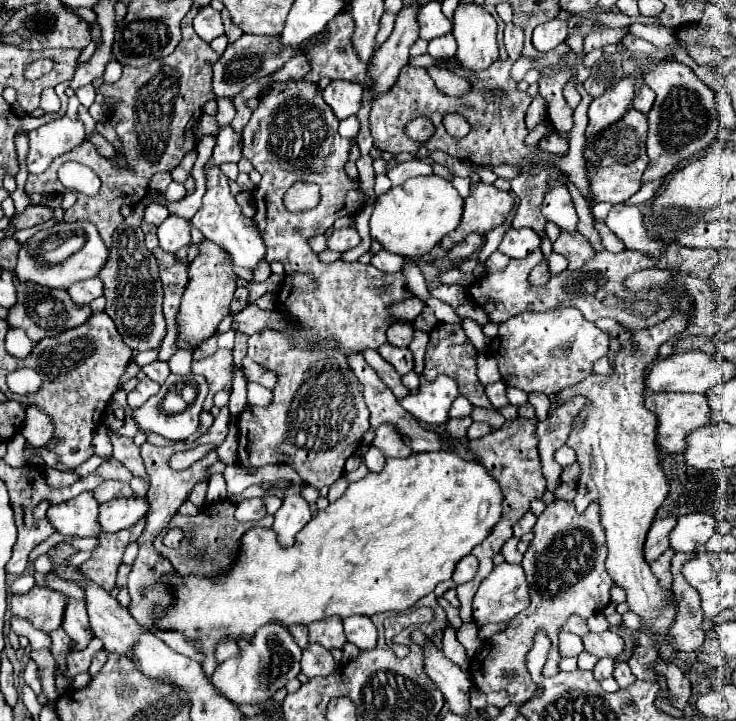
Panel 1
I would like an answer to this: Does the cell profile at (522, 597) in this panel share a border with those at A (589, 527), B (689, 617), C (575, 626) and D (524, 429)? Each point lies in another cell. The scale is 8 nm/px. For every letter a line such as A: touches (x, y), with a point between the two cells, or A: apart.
A: touches (528, 593)
B: apart
C: apart
D: touches (476, 591)

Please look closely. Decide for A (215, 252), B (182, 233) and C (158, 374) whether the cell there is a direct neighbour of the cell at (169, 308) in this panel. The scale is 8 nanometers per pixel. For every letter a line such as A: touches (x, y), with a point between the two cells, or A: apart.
A: touches (179, 306)
B: touches (165, 250)
C: touches (161, 360)

